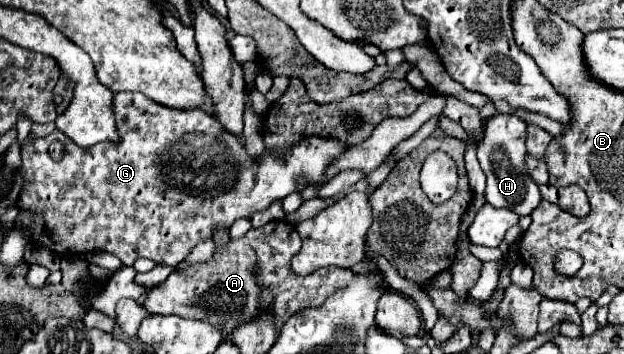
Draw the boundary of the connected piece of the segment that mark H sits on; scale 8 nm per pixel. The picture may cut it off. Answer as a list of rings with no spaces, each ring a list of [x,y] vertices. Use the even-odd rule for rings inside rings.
[[[497,114],[497,116],[493,116],[493,120],[487,122],[485,136],[477,146],[479,164],[487,176],[485,200],[495,208],[509,208],[509,210],[517,212],[519,216],[531,214],[533,208],[537,208],[537,204],[541,202],[539,186],[527,174],[527,166],[525,166],[525,156],[527,156],[525,128],[527,128],[527,124],[519,116]]]

